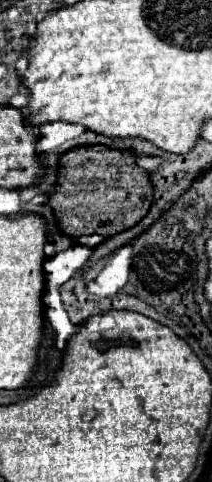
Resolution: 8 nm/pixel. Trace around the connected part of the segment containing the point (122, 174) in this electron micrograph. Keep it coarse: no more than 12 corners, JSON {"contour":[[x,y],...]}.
{"contour":[[131,151],[61,157],[51,207],[71,237],[137,225],[155,187]]}

